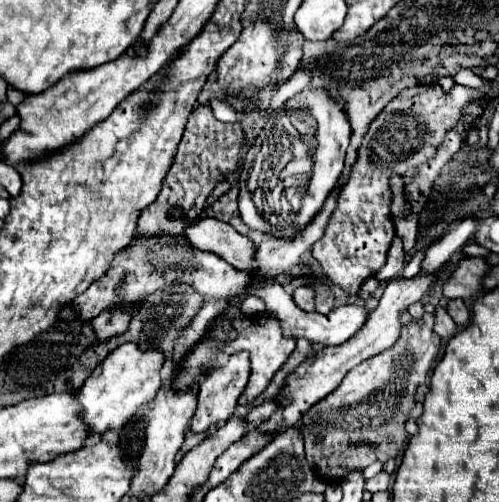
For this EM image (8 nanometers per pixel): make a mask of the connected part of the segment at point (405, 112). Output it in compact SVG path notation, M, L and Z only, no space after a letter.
M421 83L417 87L401 91L367 127L357 159L351 165L347 183L339 189L337 207L329 217L323 237L313 243L313 257L319 261L323 275L349 295L355 295L361 283L375 275L385 265L385 255L391 245L391 173L405 175L407 169L427 163L435 157L443 137L465 115L467 105L479 103L483 93L473 87L453 85L451 91L443 91L437 83Z

